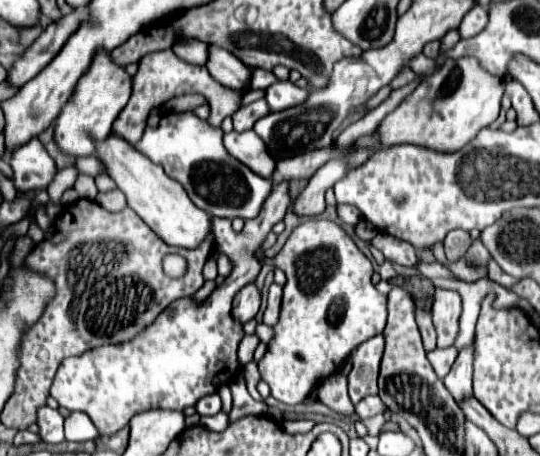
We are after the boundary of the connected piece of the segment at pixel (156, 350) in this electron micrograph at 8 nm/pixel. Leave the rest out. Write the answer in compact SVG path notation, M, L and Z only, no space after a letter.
M285 182L273 186L259 216L255 220L247 220L241 232L231 228L231 220L213 218L215 248L233 264L233 270L223 284L215 288L203 304L195 304L187 298L173 302L163 316L159 316L131 342L93 348L83 356L65 358L51 386L51 396L59 402L59 406L71 412L85 412L99 428L99 434L111 436L125 428L139 412L151 408L181 412L205 394L217 392L221 384L231 382L239 370L237 346L243 338L241 324L231 318L231 302L239 288L257 278L261 270L257 252L261 252L271 228L283 220L289 200Z

